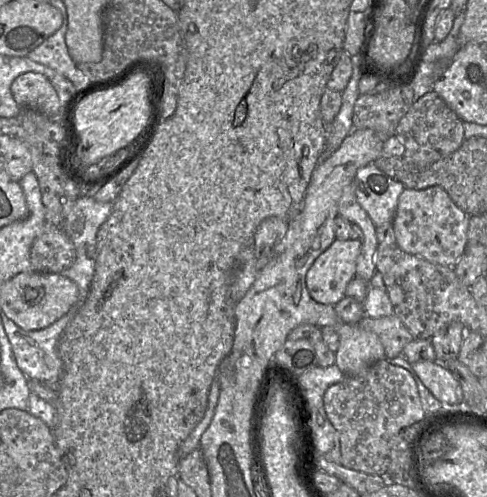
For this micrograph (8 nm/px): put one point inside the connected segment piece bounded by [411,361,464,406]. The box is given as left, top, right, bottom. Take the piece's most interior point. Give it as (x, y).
(440, 381)

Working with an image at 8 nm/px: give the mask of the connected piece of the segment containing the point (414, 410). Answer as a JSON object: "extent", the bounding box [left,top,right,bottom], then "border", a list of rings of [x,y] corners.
{"extent":[323,359,426,476],"border":[[[387,359],[374,363],[364,375],[345,376],[342,381],[331,385],[324,393],[323,403],[328,419],[339,434],[341,465],[377,476],[387,476],[390,465],[389,441],[403,429],[426,418],[413,377],[405,369],[390,364]]]}

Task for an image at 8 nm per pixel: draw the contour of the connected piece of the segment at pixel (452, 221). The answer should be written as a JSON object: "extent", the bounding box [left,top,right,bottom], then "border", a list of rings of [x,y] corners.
{"extent":[392,186,469,268],"border":[[[437,186],[422,190],[405,188],[398,198],[392,224],[400,249],[434,264],[453,268],[468,246],[469,216]]]}

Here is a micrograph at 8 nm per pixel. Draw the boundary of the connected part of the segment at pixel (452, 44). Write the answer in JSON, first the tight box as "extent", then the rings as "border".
{"extent":[409,16,461,102],"border":[[[461,16],[455,17],[454,26],[449,35],[441,42],[432,42],[425,47],[419,68],[409,85],[413,89],[414,102],[433,91],[437,78],[449,67],[450,61],[460,49],[458,30]]]}

